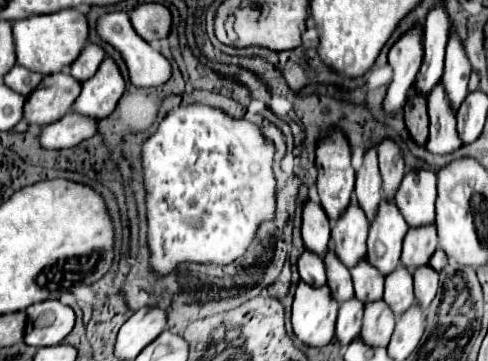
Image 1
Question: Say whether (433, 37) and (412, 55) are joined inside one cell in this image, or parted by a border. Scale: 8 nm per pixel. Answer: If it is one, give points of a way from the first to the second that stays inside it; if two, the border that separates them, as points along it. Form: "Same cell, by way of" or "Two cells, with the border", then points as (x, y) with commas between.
Two cells, with the border (412, 91), (414, 81), (416, 80), (424, 56), (423, 30), (421, 27)

